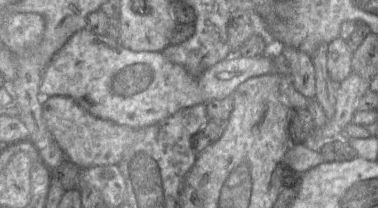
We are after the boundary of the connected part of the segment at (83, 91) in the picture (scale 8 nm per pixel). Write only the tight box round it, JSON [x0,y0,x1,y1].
[39,27,276,129]

